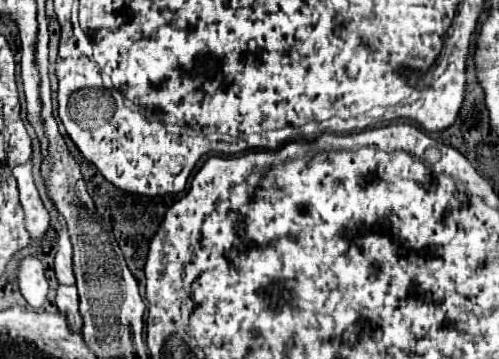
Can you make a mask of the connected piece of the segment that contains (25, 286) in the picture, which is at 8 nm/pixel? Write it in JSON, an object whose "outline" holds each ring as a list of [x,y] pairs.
{"outline":[[[27,256],[17,266],[17,282],[23,298],[33,308],[41,308],[47,298],[47,280],[43,274],[43,264],[35,256]]]}

